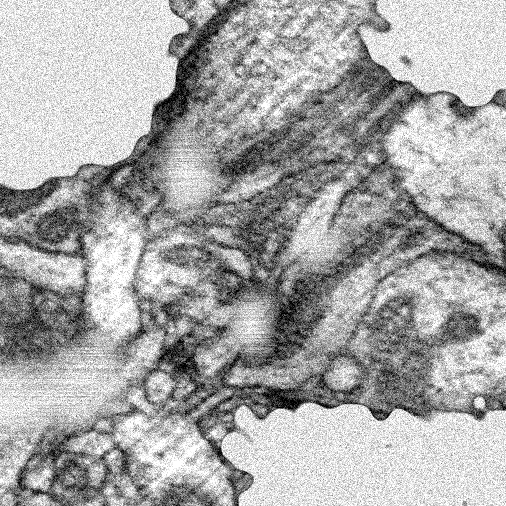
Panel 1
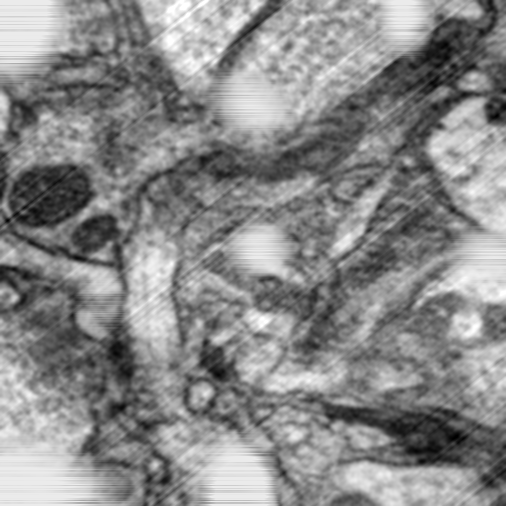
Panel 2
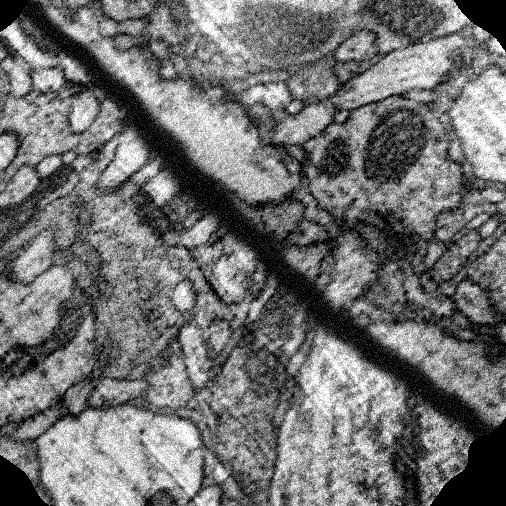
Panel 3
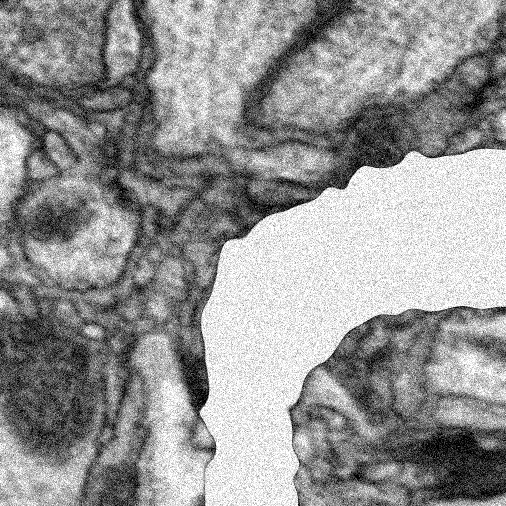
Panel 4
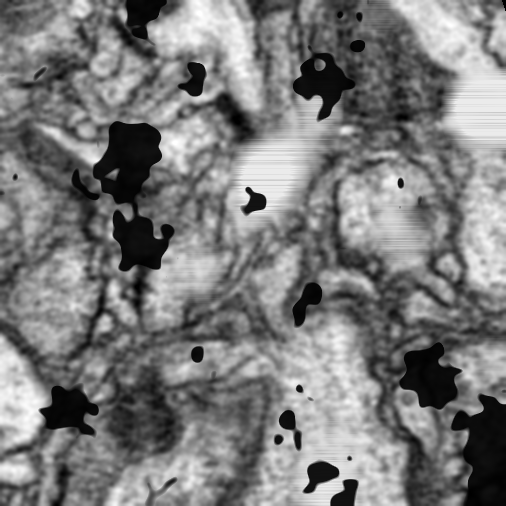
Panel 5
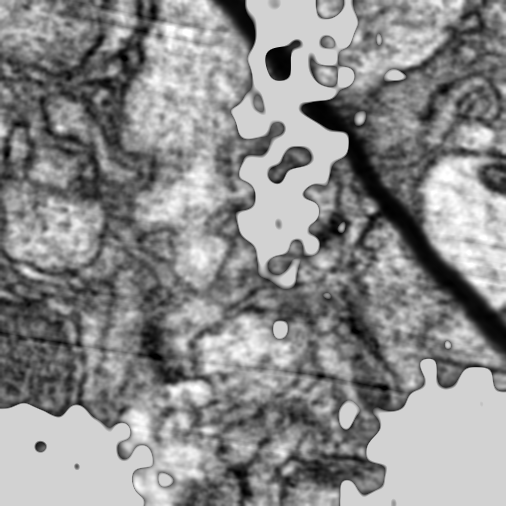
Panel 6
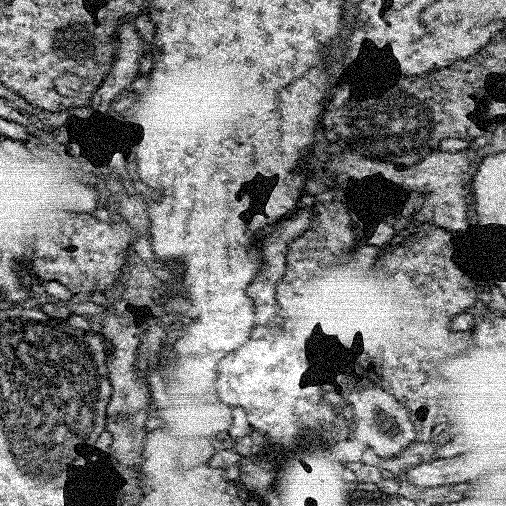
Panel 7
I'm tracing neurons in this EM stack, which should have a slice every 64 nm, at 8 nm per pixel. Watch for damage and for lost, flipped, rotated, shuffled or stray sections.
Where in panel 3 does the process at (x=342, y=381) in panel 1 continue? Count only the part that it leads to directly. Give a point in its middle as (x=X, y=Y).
(x=36, y=258)

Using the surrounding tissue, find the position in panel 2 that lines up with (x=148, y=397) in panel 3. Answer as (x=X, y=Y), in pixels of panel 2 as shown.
(x=438, y=197)

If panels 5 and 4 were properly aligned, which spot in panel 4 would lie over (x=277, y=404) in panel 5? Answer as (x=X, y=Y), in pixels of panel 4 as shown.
(x=251, y=97)

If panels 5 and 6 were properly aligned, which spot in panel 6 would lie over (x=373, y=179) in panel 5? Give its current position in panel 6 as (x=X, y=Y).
(x=54, y=255)

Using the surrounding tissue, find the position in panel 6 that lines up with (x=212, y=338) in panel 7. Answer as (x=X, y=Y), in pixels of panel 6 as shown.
(x=194, y=312)

